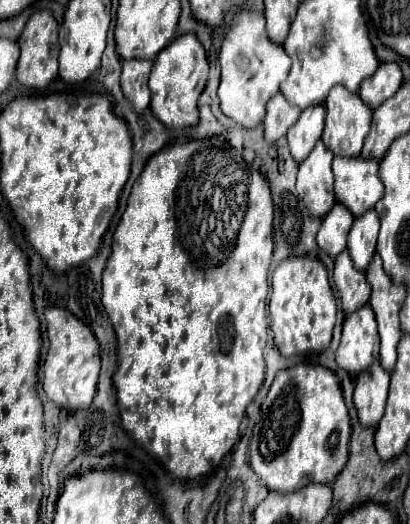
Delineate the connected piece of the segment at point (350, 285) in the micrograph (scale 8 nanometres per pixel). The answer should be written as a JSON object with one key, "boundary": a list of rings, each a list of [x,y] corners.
{"boundary":[[[347,249],[341,251],[341,255],[335,257],[333,281],[335,281],[335,287],[339,291],[339,297],[341,297],[341,305],[343,305],[345,315],[353,313],[355,309],[363,307],[369,301],[371,287],[369,287],[369,283],[365,279],[365,273],[359,271],[353,265]]]}

